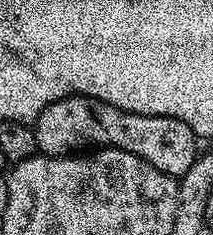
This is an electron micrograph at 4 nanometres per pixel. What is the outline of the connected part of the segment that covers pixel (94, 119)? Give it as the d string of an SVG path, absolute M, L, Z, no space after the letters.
M74 96L74 144L79 150L90 150L95 146L119 148L128 154L136 154L136 158L148 162L148 166L156 166L156 170L164 174L180 178L188 166L192 166L196 155L194 143L194 131L176 118L122 112L108 102Z

